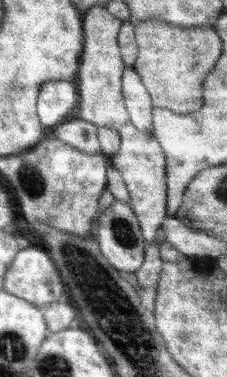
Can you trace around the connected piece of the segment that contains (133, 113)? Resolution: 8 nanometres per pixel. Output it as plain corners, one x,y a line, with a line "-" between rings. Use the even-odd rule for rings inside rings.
126,68
122,77
123,103
130,115
131,123
142,132
151,132
152,100
144,83
133,68

